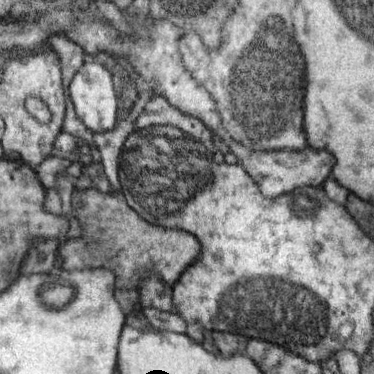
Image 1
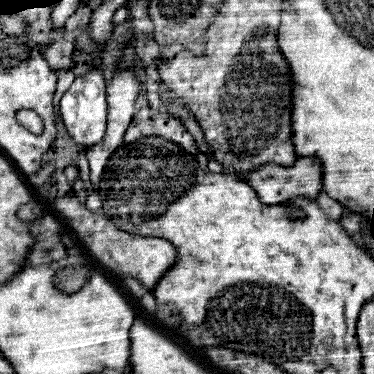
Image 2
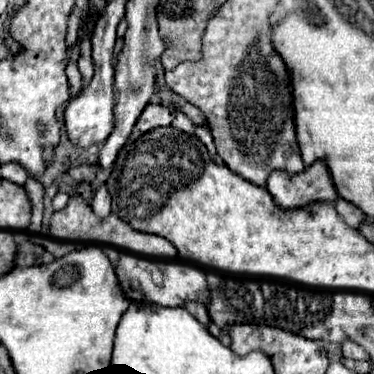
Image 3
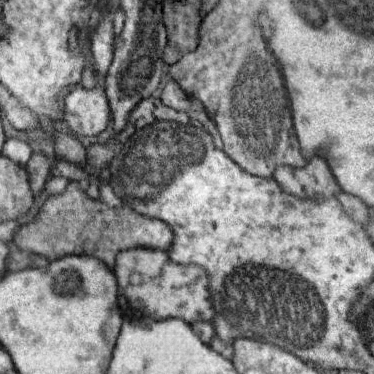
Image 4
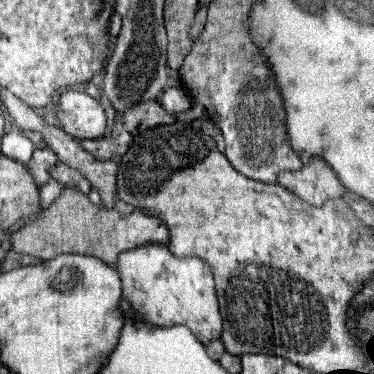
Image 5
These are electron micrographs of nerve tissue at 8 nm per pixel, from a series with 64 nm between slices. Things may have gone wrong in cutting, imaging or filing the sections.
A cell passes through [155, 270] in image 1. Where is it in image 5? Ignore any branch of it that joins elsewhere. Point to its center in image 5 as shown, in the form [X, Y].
[71, 226]

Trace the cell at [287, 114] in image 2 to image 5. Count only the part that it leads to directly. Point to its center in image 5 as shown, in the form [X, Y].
[223, 70]

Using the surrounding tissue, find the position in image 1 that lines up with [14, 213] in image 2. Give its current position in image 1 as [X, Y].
[3, 226]

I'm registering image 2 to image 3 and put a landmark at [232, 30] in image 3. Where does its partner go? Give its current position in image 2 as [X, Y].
[229, 24]

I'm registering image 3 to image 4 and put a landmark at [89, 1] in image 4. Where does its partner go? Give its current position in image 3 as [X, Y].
[90, 14]

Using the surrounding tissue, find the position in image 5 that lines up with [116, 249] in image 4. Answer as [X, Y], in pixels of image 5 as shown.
[119, 252]

